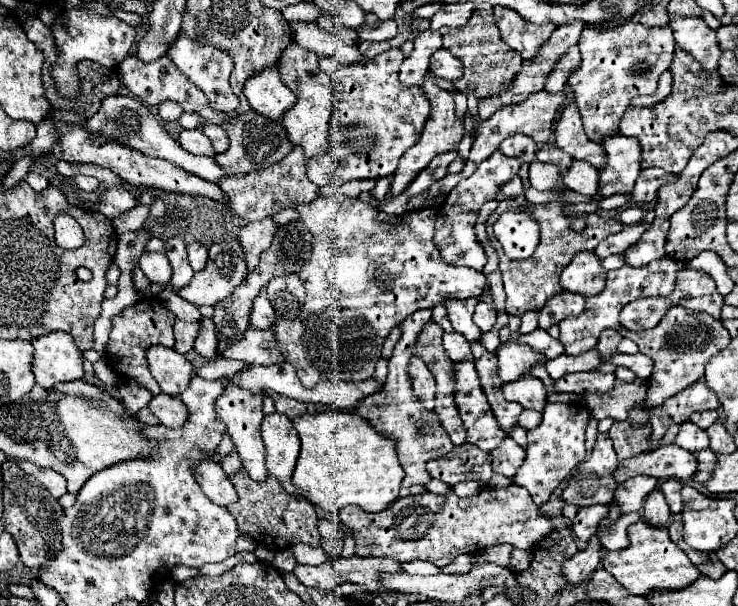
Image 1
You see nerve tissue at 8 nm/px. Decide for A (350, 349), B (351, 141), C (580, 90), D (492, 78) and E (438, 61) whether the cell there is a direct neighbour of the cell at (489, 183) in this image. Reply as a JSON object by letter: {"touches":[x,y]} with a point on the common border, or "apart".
{"A":{"touches":[440,253]},"B":"apart","C":"apart","D":"apart","E":"apart"}

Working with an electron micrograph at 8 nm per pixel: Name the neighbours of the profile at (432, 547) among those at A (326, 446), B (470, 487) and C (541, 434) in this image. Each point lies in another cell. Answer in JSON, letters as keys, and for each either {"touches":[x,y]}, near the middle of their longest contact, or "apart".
{"A":{"touches":[364,509]},"B":{"touches":[465,496]},"C":{"touches":[528,492]}}

